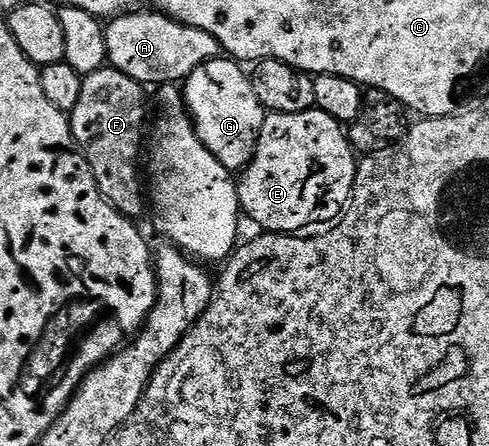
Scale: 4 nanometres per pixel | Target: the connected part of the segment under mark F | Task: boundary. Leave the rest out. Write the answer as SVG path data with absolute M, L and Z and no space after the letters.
M103 66L95 70L95 72L88 73L82 77L82 85L80 86L80 102L76 102L76 106L68 113L70 118L70 132L74 135L75 145L80 149L83 156L86 157L88 166L94 175L94 182L99 191L102 192L102 197L107 200L113 208L124 216L131 218L138 218L142 212L142 200L144 204L144 184L138 181L138 155L143 155L144 152L144 133L148 128L148 120L146 124L146 92L147 89L143 85L136 83L132 78L128 78L128 74L124 74L120 70L109 66Z

